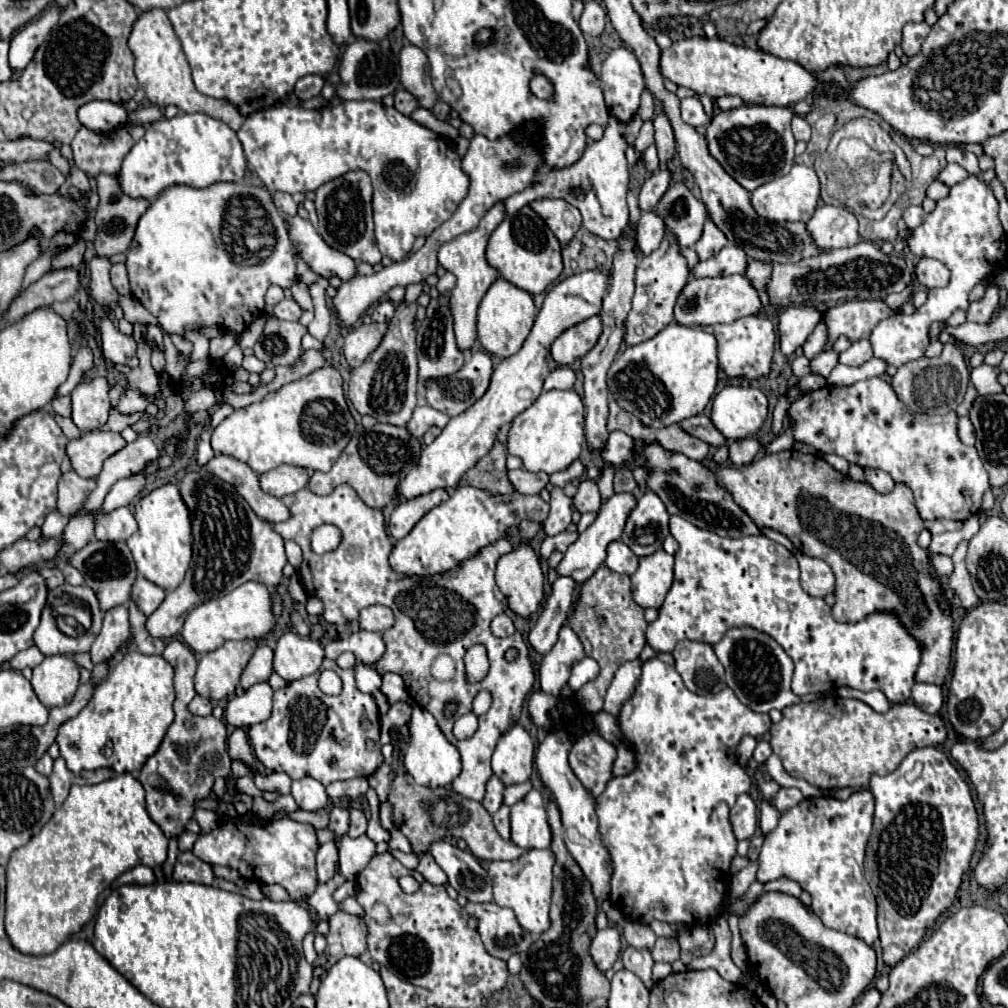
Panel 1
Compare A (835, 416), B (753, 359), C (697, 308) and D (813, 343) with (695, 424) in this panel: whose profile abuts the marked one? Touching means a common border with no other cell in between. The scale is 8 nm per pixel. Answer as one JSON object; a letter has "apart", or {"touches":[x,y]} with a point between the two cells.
{"A":"apart","B":"apart","C":"apart","D":"apart"}

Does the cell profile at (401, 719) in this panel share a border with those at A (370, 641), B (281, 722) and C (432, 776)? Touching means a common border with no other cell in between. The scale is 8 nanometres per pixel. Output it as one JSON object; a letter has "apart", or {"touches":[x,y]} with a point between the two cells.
{"A":"apart","B":{"touches":[379,723]},"C":{"touches":[410,716]}}

